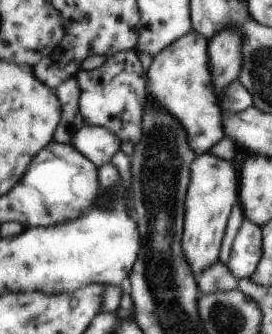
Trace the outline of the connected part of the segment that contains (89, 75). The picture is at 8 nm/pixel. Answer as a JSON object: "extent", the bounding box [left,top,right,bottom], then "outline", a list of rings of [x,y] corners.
{"extent":[74,50,147,145],"outline":[[[124,50],[107,56],[105,64],[93,70],[82,70],[74,77],[79,85],[81,94],[79,95],[80,113],[86,124],[98,126],[111,131],[117,136],[122,144],[130,141],[136,145],[143,136],[143,112],[147,101],[147,71],[143,68],[136,51]]]}

